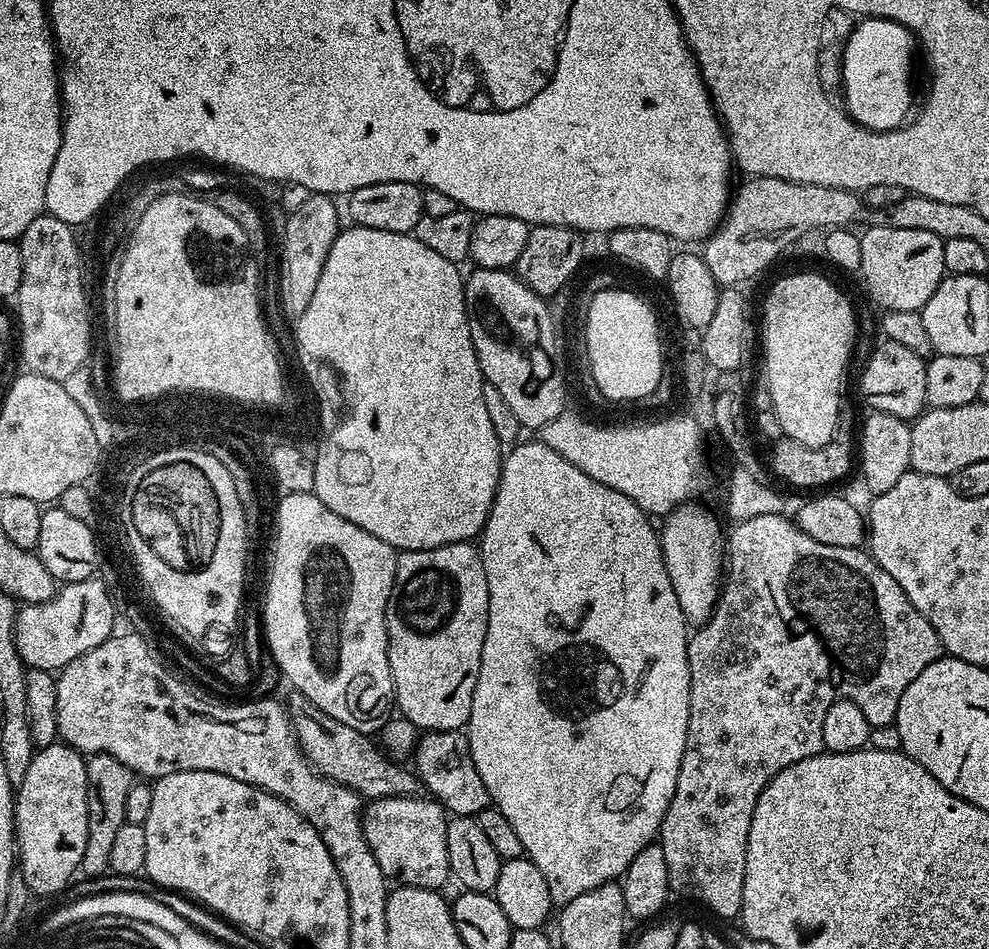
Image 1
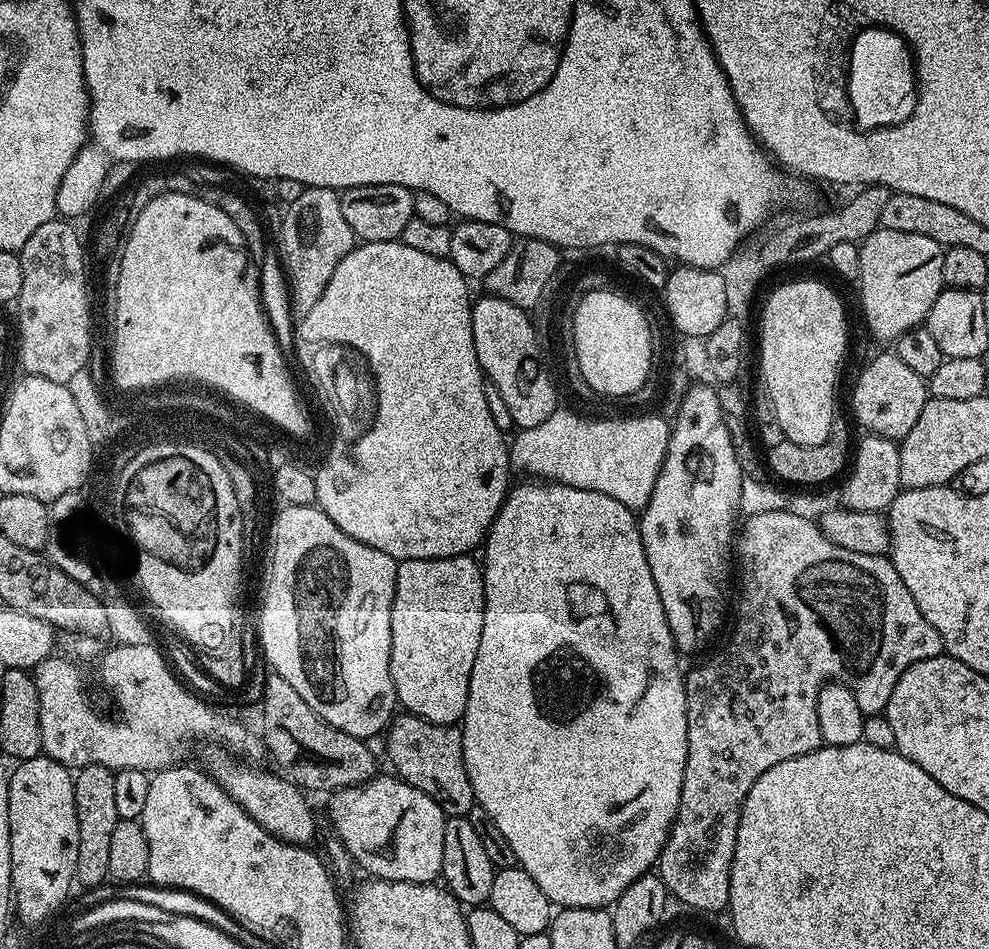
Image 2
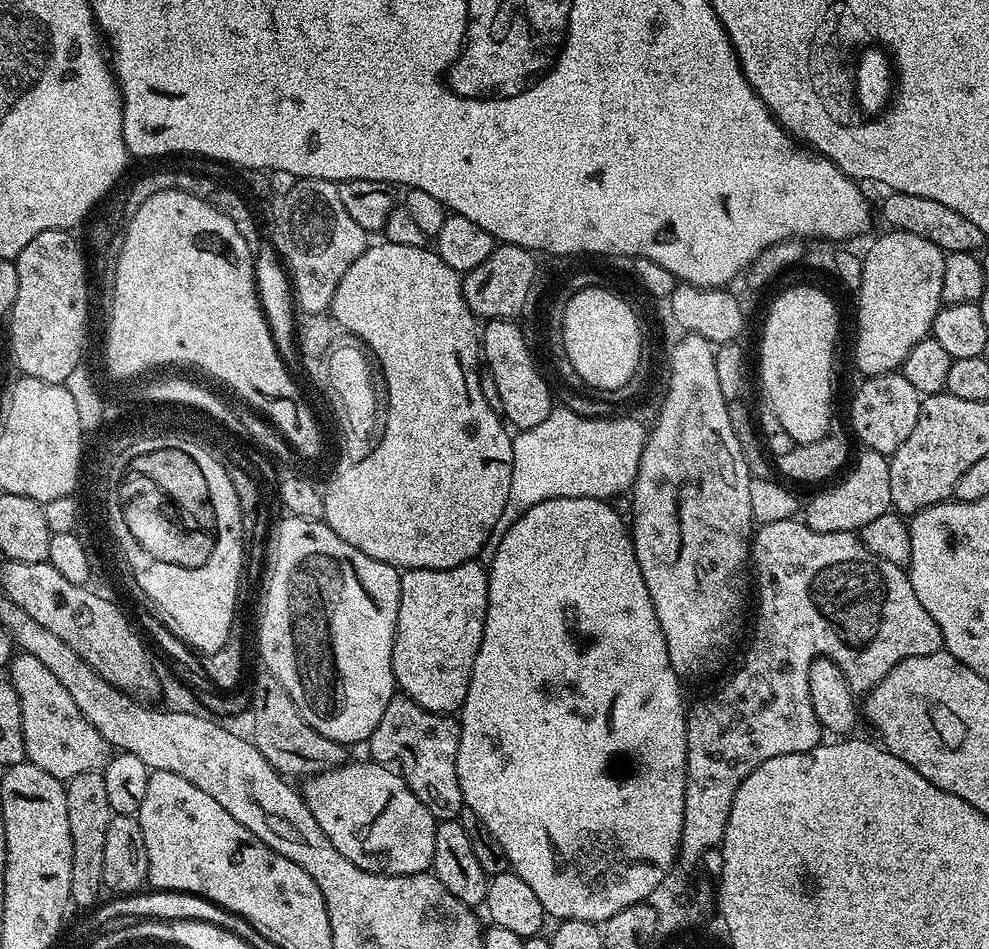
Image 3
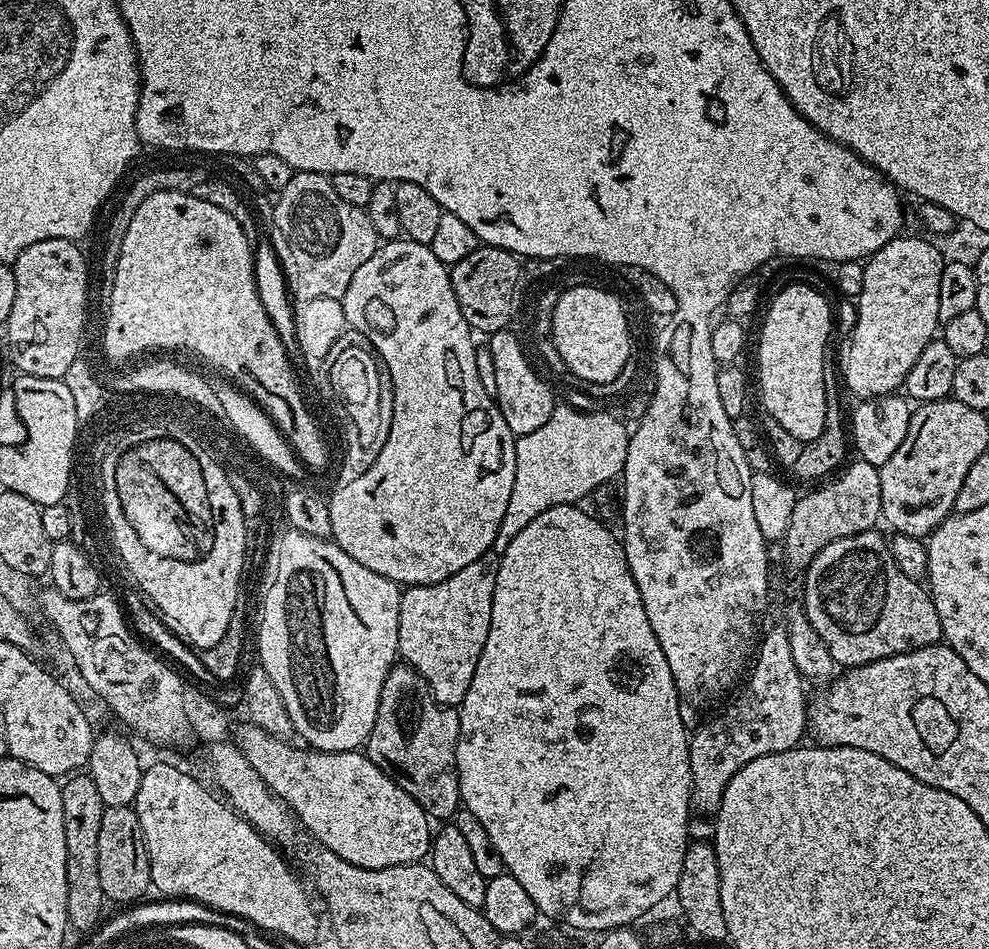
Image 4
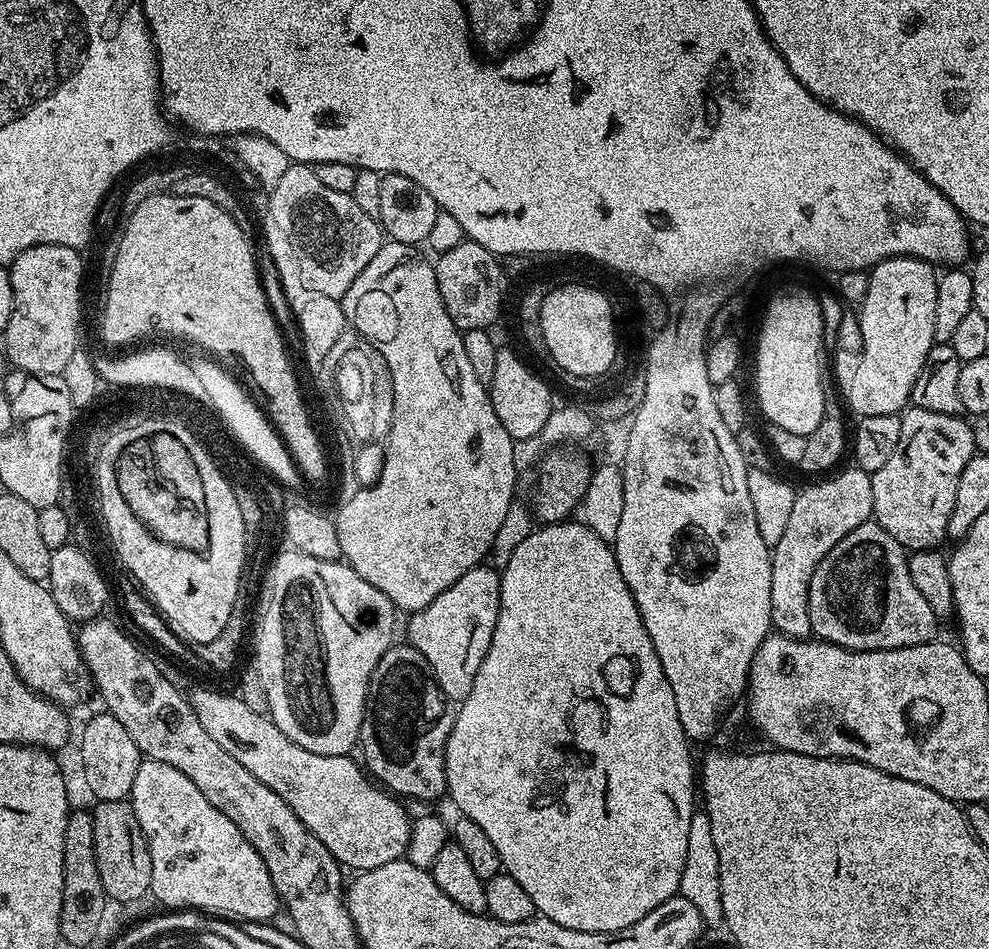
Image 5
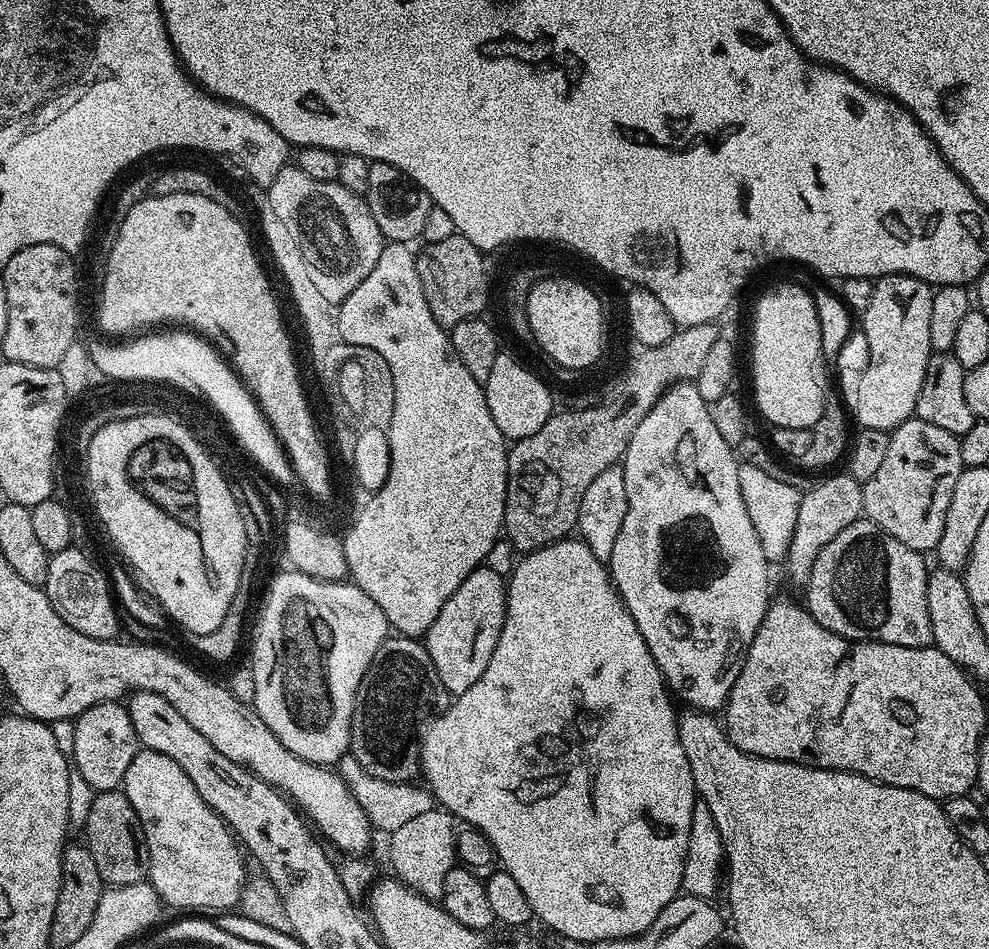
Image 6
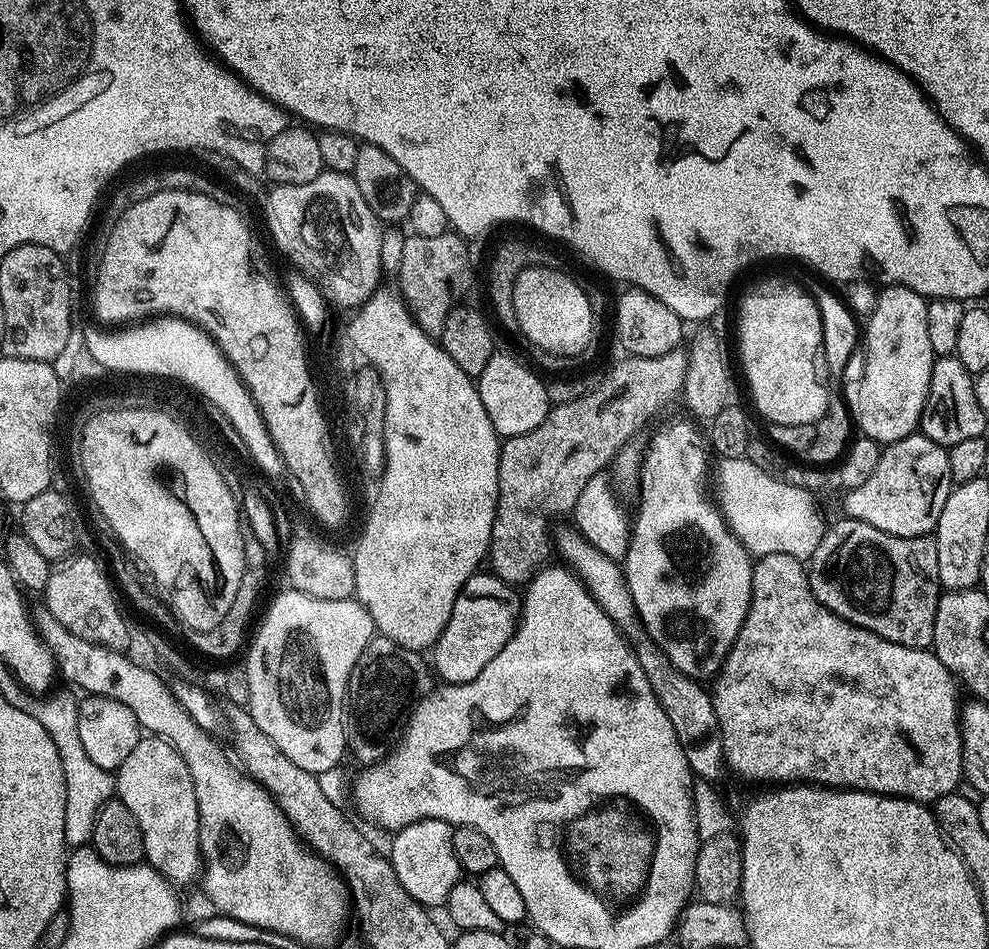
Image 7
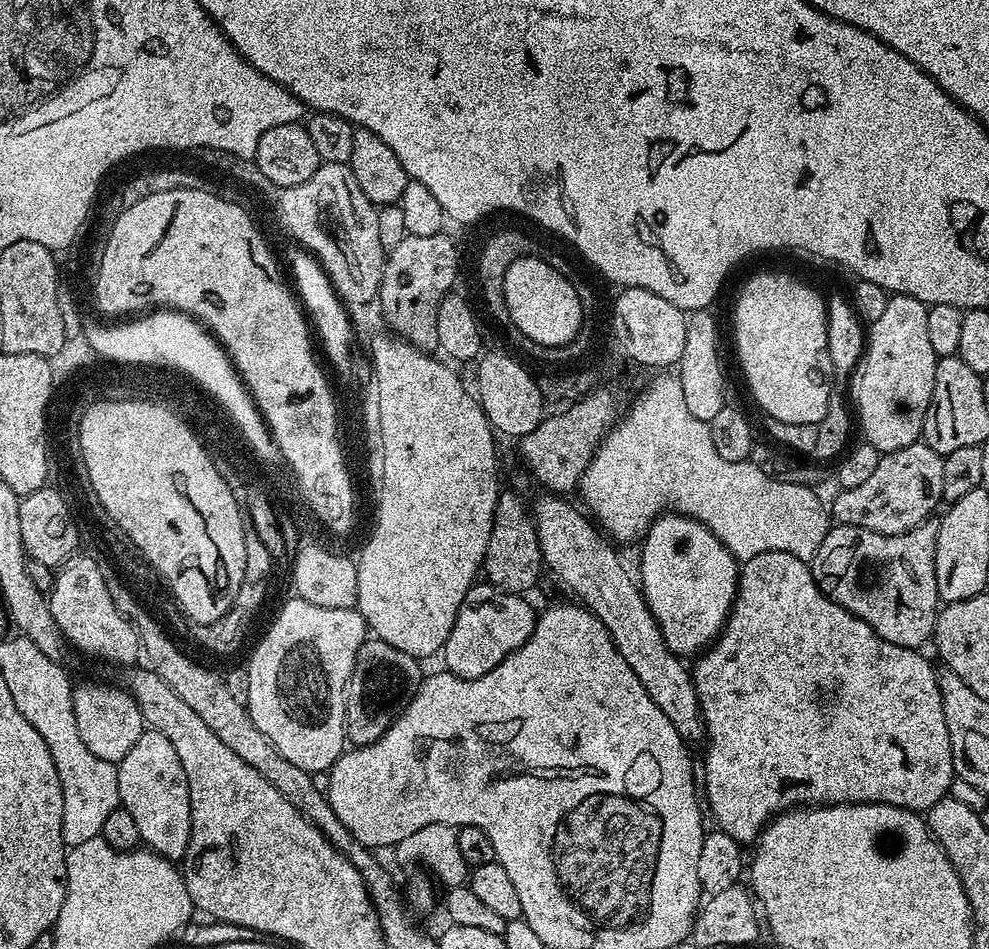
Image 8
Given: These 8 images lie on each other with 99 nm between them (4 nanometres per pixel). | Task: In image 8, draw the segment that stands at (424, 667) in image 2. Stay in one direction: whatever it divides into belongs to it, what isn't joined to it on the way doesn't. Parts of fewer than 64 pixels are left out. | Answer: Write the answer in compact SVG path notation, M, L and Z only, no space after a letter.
M487 582L473 584L458 610L458 618L454 618L454 630L450 630L450 638L446 638L444 643L442 649L443 667L458 678L466 678L467 680L482 678L482 674L494 670L494 666L498 666L498 662L502 662L514 650L521 648L530 638L538 615L537 609L532 609L524 600L527 599L523 595L515 592L503 592L501 588L495 588Z

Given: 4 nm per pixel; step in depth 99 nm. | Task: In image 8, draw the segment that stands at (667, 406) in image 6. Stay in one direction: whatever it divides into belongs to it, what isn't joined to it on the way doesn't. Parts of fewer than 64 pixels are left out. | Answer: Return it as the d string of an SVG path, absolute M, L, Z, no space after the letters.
M679 514L659 516L650 526L639 548L638 587L666 638L666 646L681 658L703 653L724 631L724 624L732 612L732 603L736 600L736 584L740 581L736 557L730 554L730 550L726 550L726 546L722 546L720 539L705 524Z

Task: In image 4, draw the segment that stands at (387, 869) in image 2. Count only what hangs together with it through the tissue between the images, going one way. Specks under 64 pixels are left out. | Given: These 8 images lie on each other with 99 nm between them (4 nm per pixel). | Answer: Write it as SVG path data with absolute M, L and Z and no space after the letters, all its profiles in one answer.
M244 722L234 732L236 748L250 762L262 782L300 819L300 825L316 841L338 854L346 862L363 868L389 868L403 864L419 864L429 855L434 835L430 818L372 759L363 751L318 752L314 748L295 748L287 739L280 739L258 726Z

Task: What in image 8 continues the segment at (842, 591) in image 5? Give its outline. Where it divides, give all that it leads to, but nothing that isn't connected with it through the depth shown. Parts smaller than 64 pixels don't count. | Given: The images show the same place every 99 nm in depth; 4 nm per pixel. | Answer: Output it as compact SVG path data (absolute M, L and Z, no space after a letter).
M923 520L902 534L878 534L858 526L829 527L822 546L810 562L816 585L838 606L866 622L894 646L923 649L936 631L936 614L942 601L934 578L934 554L940 521Z

